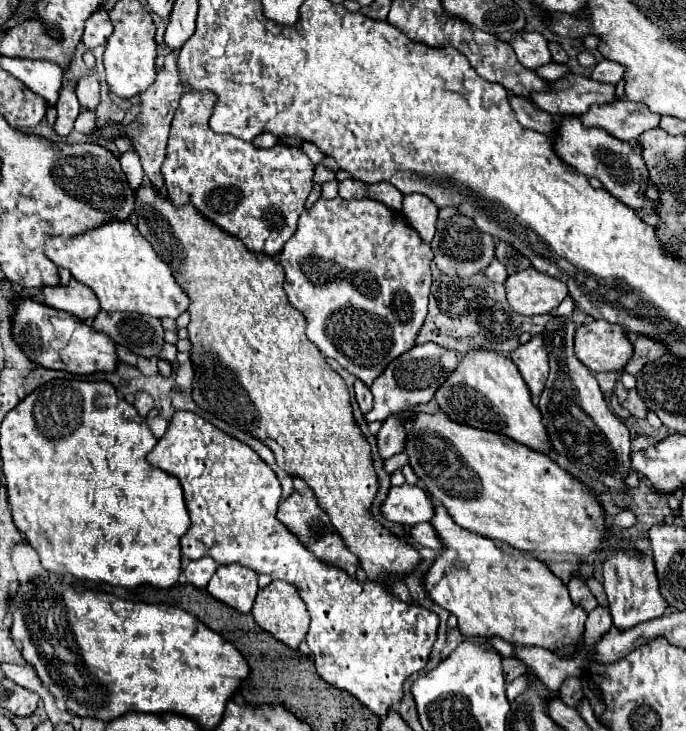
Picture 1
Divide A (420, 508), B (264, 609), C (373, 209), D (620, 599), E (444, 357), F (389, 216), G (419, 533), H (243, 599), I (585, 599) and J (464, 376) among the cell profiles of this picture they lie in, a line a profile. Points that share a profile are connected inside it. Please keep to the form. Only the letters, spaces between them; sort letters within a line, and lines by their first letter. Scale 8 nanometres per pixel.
A
B
C F
D
E
G
H
I
J

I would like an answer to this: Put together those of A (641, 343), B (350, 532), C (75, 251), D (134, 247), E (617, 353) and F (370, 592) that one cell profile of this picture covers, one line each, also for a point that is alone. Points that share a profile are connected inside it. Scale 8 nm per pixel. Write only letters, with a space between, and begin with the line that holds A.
A
B
C D
E
F

